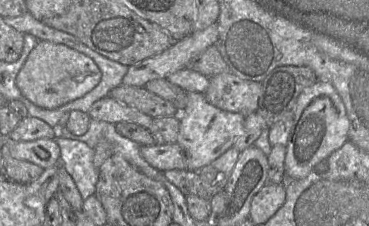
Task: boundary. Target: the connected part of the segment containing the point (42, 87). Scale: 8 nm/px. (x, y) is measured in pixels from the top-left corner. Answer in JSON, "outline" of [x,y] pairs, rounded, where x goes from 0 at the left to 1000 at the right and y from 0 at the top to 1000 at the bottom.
{"outline":[[[106,181],[43,341],[57,416],[108,478],[152,482],[225,429],[274,358],[276,319],[252,261],[173,195]]]}

